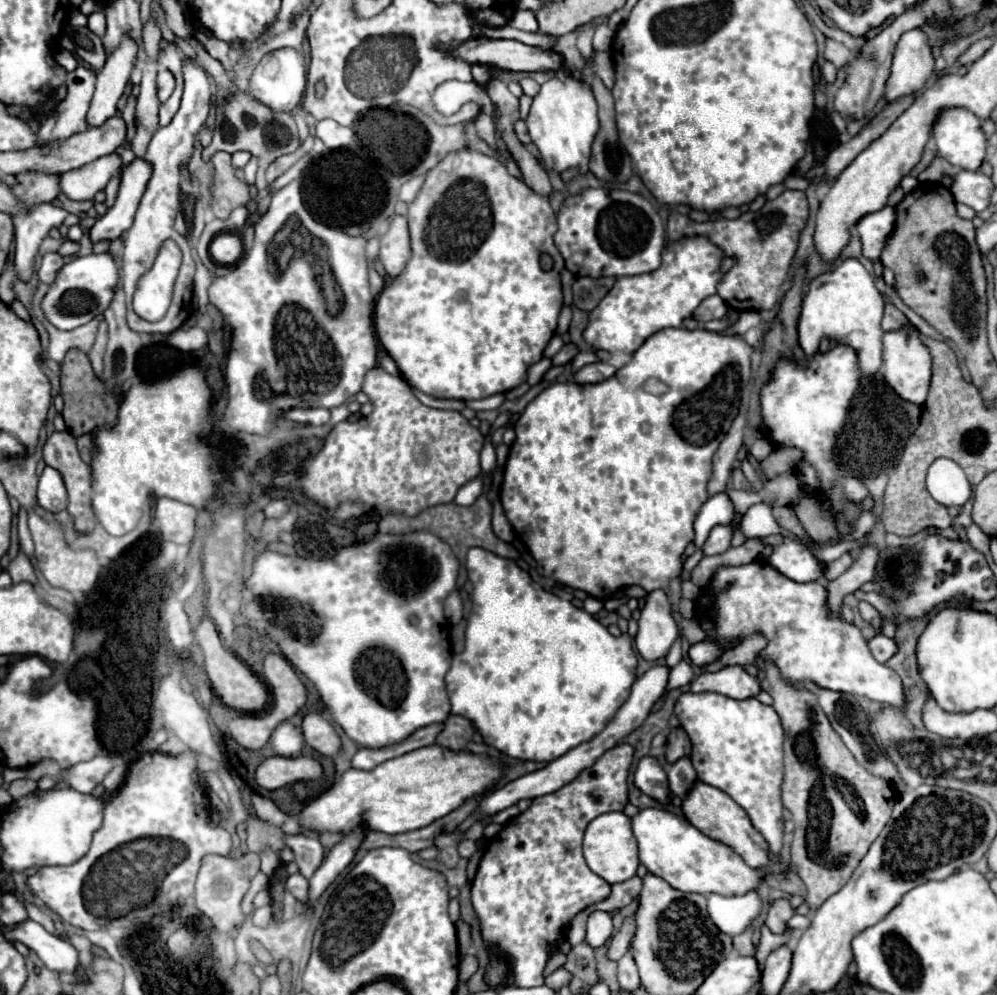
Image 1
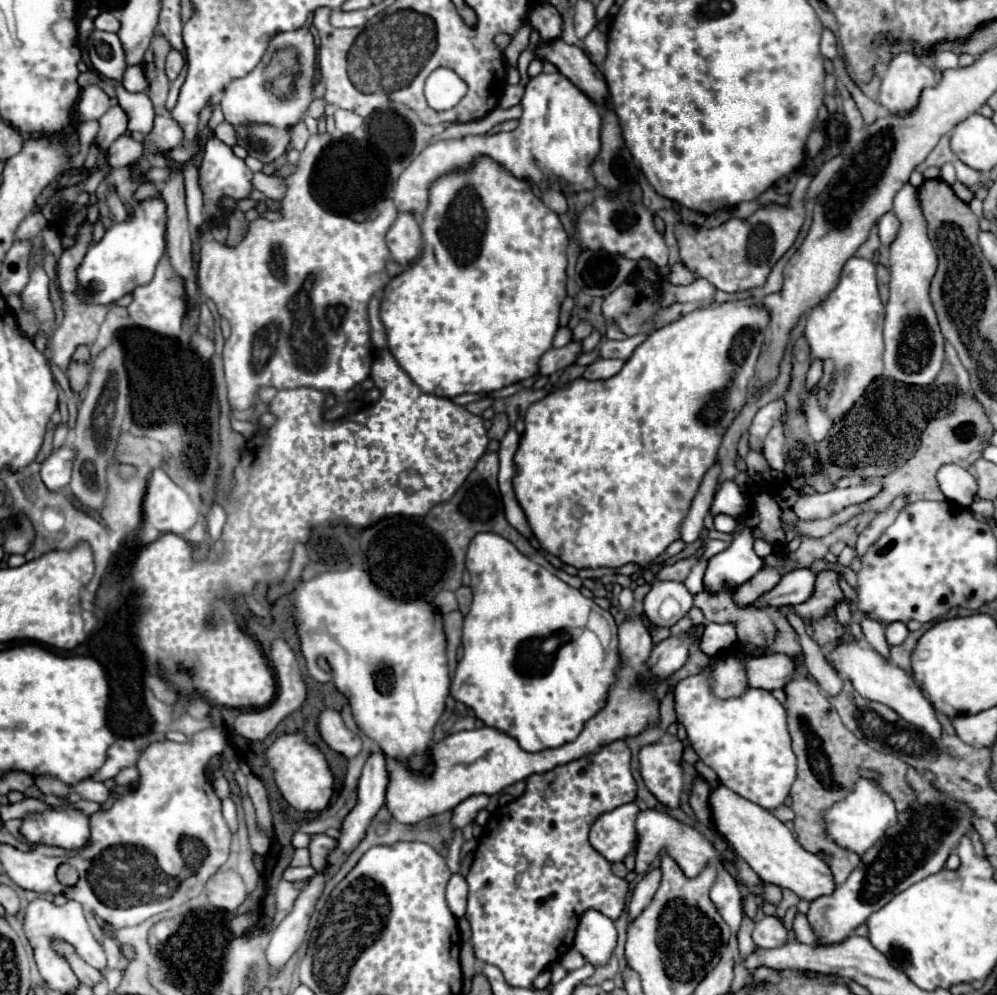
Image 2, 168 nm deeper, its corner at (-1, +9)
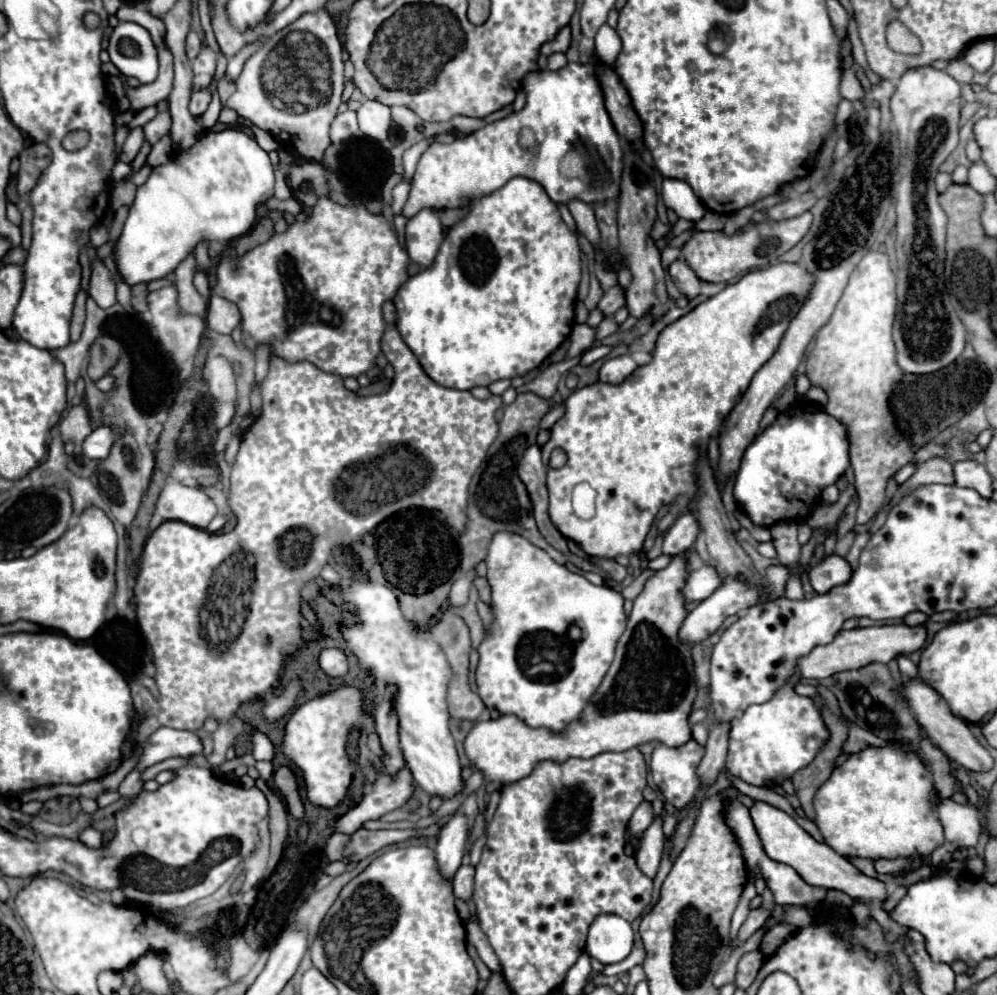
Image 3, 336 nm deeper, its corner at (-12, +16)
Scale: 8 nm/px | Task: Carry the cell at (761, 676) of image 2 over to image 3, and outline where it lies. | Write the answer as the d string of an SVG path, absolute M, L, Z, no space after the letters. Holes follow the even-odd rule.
M889 624L889 626L879 626L879 628L853 628L853 630L841 630L837 632L835 640L825 646L815 646L809 656L799 660L797 672L803 678L827 678L833 672L841 670L855 670L863 668L871 662L883 662L887 664L895 656L901 654L911 654L923 648L927 640L927 628L921 626L907 626L907 624Z

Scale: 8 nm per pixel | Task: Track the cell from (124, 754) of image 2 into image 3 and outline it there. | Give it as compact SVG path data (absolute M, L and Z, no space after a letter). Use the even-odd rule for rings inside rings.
M159 728L145 744L139 764L139 770L145 770L157 762L163 762L171 756L189 758L203 752L203 742L195 732L173 730L173 728Z

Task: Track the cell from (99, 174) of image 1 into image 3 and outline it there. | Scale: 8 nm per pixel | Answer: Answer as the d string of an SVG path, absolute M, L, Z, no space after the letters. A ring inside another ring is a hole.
M169 110L157 112L157 116L143 126L143 130L145 130L145 140L149 144L155 144L161 136L169 134L169 130L171 130L171 114L169 114Z

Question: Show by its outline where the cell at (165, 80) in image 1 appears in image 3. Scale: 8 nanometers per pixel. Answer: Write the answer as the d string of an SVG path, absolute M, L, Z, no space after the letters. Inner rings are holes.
M191 30L189 36L187 36L187 56L189 56L191 60L201 52L201 44L203 44L201 36L199 36L195 30Z

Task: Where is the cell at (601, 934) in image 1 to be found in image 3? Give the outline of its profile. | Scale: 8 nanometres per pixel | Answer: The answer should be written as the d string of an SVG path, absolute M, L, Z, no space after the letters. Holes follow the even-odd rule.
M601 914L589 928L587 954L603 966L621 962L631 954L633 930L627 920L615 914Z

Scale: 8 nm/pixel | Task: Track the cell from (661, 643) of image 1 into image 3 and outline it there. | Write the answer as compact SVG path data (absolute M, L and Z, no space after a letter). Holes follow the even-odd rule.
M701 566L693 570L685 584L685 598L687 602L701 602L709 598L725 580L719 576L719 572L713 566Z

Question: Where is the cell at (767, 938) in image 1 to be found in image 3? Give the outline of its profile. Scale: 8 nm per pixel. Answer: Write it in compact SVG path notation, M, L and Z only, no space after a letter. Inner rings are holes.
M755 802L755 806L749 810L753 824L757 828L757 834L763 842L765 854L771 860L789 864L791 868L797 870L797 874L813 884L813 886L821 886L827 890L841 890L845 894L849 894L855 900L861 900L865 904L869 902L885 902L887 898L887 890L885 884L877 878L869 878L865 876L861 870L857 870L847 858L839 856L837 852L833 852L833 848L829 848L825 842L817 842L815 838L811 838L789 814L785 814L783 810L765 804L765 802Z

